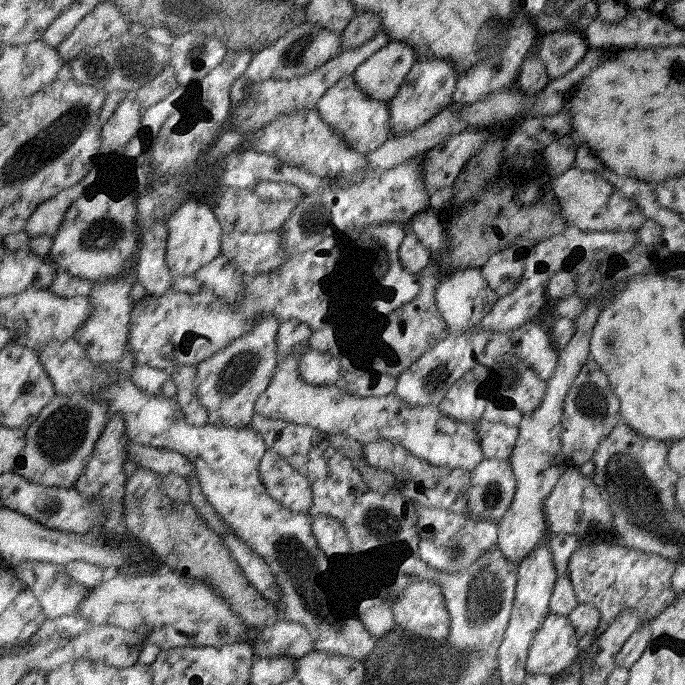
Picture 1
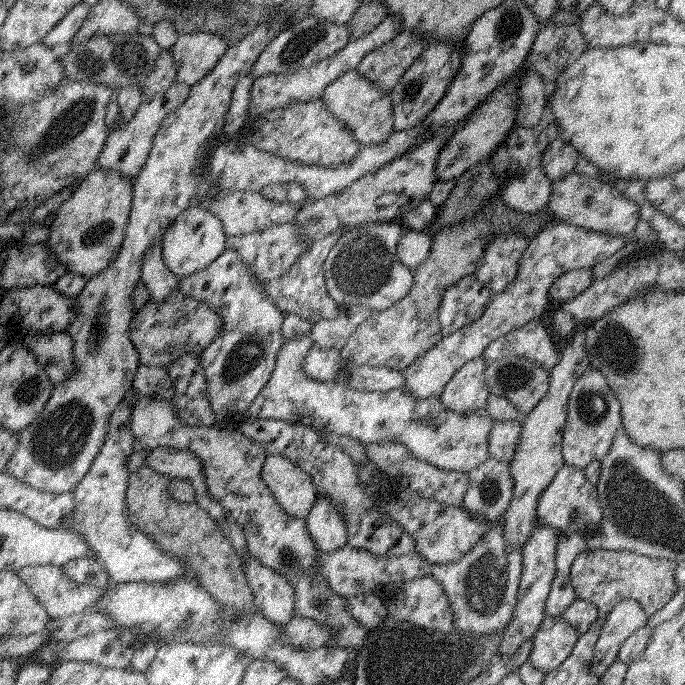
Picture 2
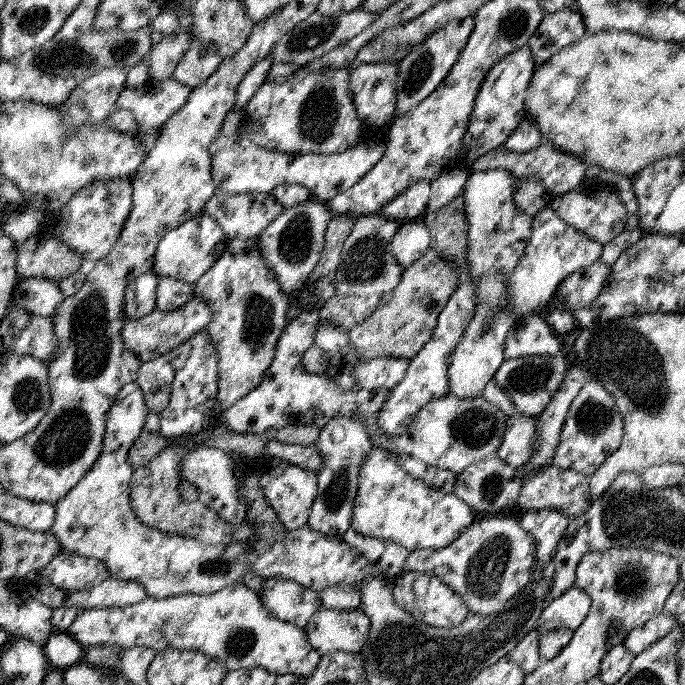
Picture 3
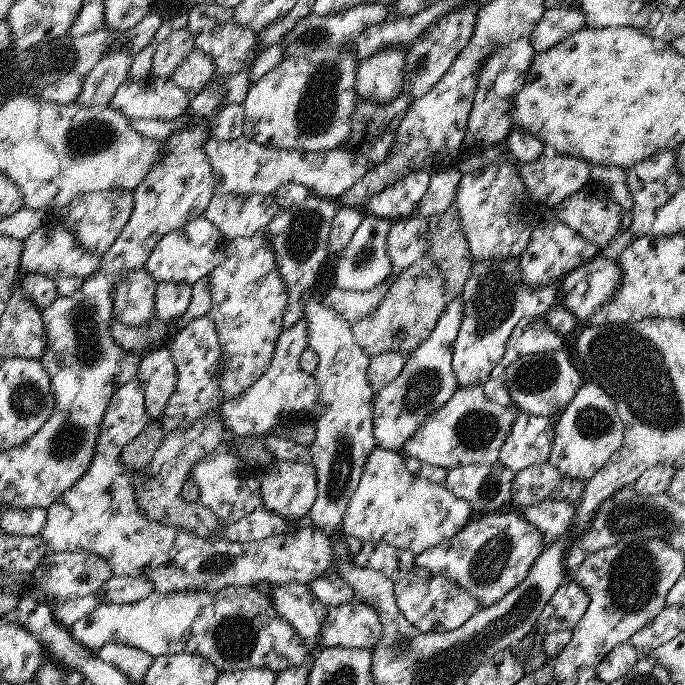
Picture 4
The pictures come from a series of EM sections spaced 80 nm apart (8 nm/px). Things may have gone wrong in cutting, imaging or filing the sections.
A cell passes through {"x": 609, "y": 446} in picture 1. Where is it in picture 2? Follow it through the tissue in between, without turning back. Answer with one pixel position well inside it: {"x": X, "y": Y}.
{"x": 646, "y": 511}

